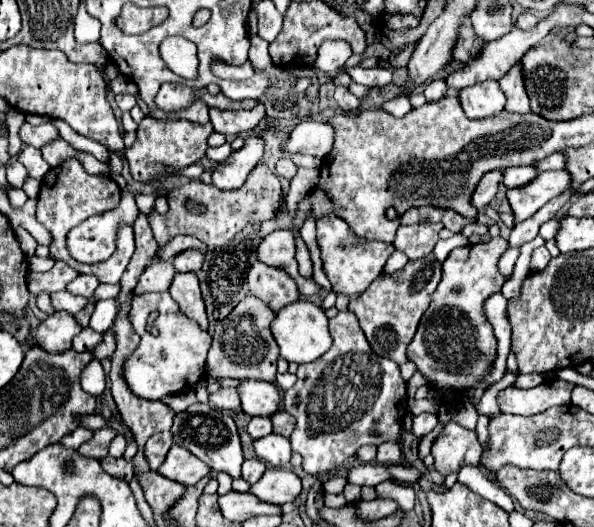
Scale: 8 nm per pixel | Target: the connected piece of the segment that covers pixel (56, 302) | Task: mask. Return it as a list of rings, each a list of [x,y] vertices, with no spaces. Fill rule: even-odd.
[[[62,290],[62,292],[52,292],[50,294],[50,302],[52,302],[54,310],[66,310],[66,312],[76,314],[76,312],[80,312],[86,306],[88,298],[74,296],[68,290]]]

